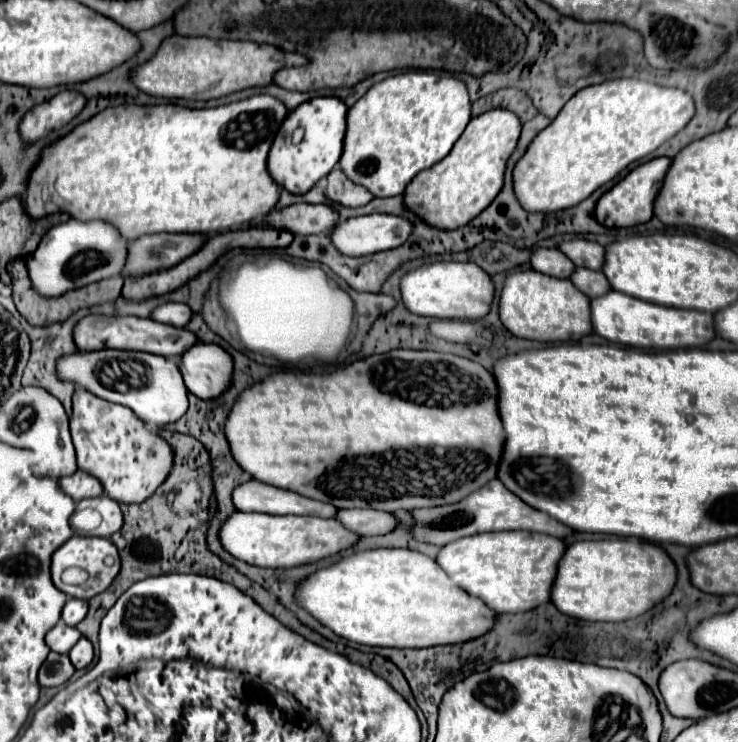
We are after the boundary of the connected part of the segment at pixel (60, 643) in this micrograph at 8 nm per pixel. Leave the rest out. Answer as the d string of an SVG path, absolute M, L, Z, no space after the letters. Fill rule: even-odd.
M58 623L48 635L46 635L46 645L54 651L54 653L68 653L78 639L82 637L82 633L76 627L70 627L66 623Z

